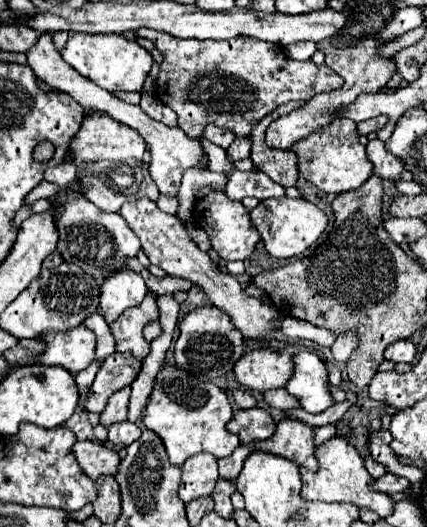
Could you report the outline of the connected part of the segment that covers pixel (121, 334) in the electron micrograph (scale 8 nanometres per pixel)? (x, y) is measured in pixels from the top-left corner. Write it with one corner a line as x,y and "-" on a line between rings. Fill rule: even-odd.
148,291
148,295
144,297
144,301
136,307
126,309
118,321
114,321
110,325
112,335
116,339
116,351
130,351
140,363
146,359
148,351
150,351
150,343
146,343
142,329
150,323
158,319
158,307
156,307
156,297
152,291

